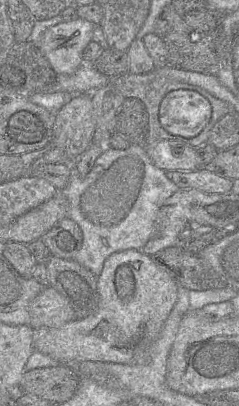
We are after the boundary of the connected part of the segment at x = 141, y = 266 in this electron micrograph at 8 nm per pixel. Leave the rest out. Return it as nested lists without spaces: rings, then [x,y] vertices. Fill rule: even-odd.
[[[128,249],[110,255],[97,276],[97,307],[86,317],[55,328],[33,331],[33,346],[60,363],[101,361],[144,362],[142,354],[159,337],[178,296],[179,283],[142,250]]]

